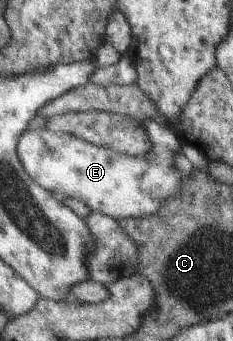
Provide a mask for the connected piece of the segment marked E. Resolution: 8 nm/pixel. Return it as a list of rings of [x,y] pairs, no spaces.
[[[148,121],[144,127],[153,148],[145,156],[131,156],[71,133],[54,131],[47,124],[26,129],[17,145],[18,155],[33,180],[50,193],[80,200],[92,213],[106,214],[116,221],[145,218],[157,214],[164,201],[183,188],[176,153],[183,153],[185,146],[180,136],[158,122]]]

